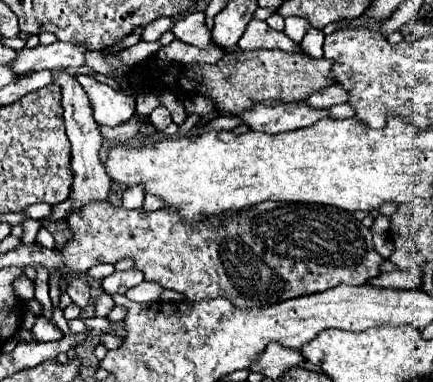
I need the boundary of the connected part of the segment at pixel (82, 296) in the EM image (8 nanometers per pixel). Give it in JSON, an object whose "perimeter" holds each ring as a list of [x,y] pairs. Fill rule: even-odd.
{"perimeter":[[[73,279],[69,283],[69,287],[67,287],[67,293],[73,299],[73,303],[79,305],[81,309],[85,309],[89,305],[91,295],[89,295],[89,285],[87,285],[85,279]]]}

